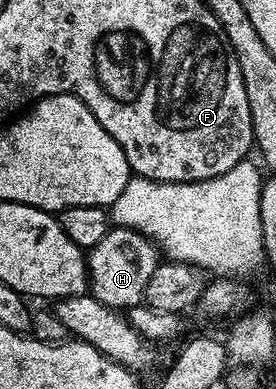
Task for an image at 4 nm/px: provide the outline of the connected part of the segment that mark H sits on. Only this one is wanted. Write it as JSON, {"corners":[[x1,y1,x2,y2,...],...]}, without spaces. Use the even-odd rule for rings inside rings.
{"corners":[[113,226,98,246,87,249,90,295,106,306,127,310,145,303,144,295,154,270,162,263,161,253,148,237,129,228]]}

